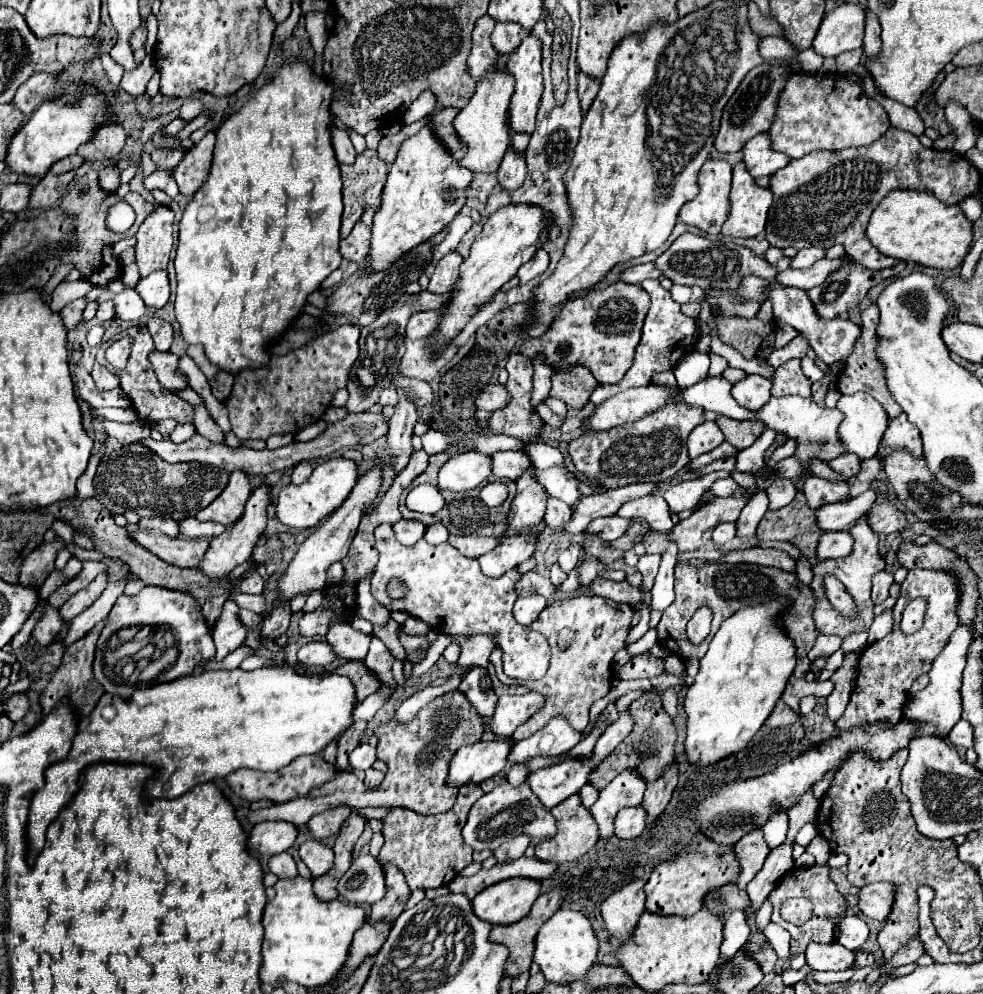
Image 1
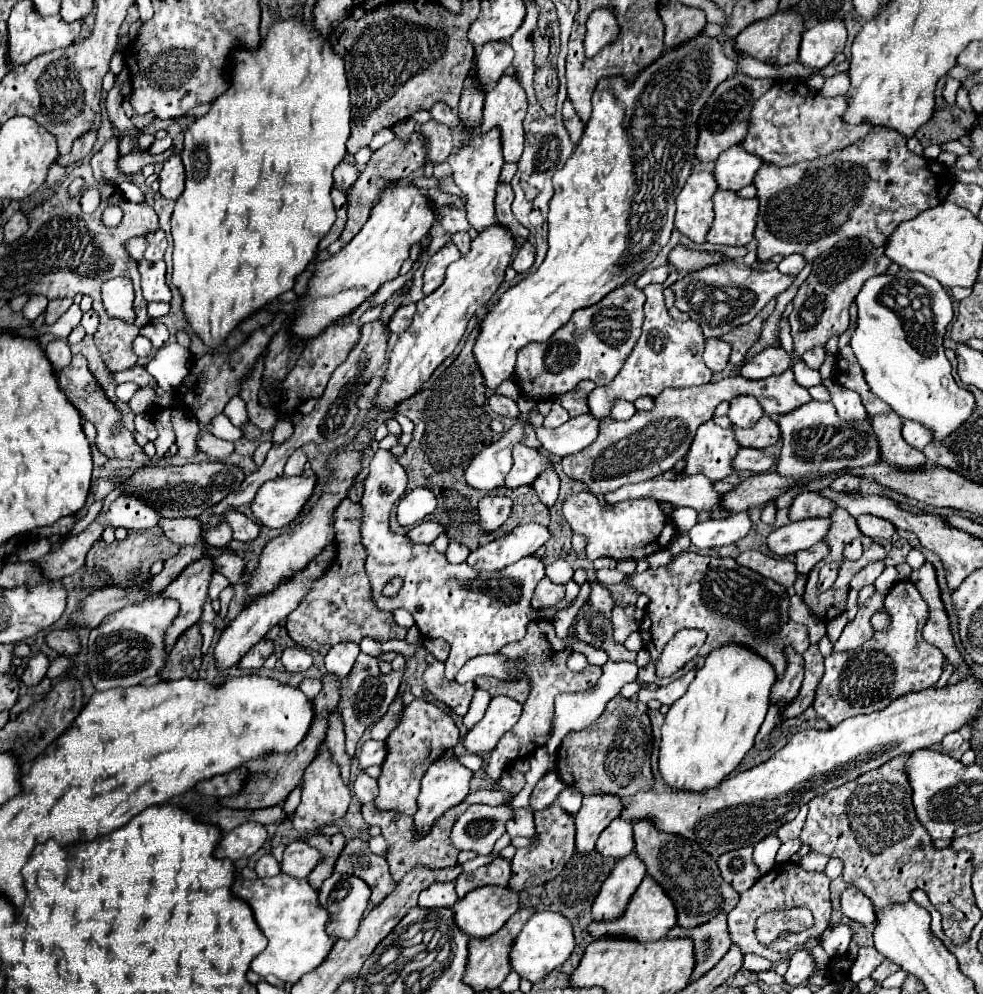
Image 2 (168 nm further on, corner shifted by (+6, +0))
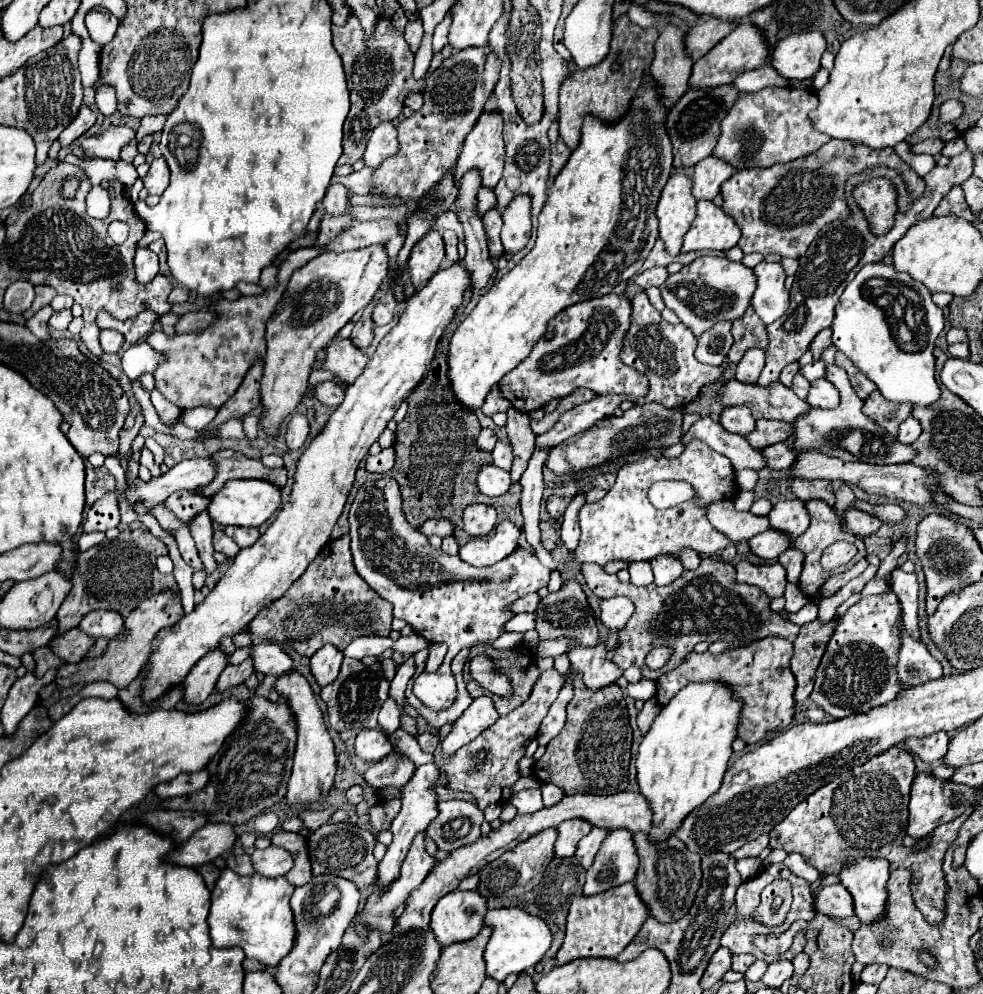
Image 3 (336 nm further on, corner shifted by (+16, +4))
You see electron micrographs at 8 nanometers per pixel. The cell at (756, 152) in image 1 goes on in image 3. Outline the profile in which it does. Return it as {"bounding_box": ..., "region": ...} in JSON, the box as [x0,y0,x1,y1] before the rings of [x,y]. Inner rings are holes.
{"bounding_box":[692,156,734,200],"region":[[[714,156],[700,160],[694,166],[692,196],[696,200],[712,200],[714,196],[718,196],[720,184],[728,180],[732,174],[734,174],[734,168],[730,164],[724,164],[724,160],[716,160]]]}

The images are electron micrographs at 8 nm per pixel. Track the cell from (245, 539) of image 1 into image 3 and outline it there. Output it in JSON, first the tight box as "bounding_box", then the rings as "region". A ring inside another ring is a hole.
{"bounding_box":[56,596,184,690],"region":[[[152,596],[144,600],[126,618],[124,632],[116,640],[112,640],[98,658],[90,658],[80,664],[66,664],[64,668],[58,670],[56,684],[62,688],[68,688],[74,684],[90,684],[96,680],[106,680],[106,682],[112,682],[118,690],[126,688],[140,674],[142,664],[146,664],[150,656],[150,642],[156,636],[156,632],[164,626],[176,624],[182,616],[184,616],[184,610],[180,604],[180,596]]]}

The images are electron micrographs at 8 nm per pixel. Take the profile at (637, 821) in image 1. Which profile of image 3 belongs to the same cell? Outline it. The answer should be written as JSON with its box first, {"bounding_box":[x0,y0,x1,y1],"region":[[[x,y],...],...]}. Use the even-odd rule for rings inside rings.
{"bounding_box":[574,828,608,870],"region":[[[592,828],[590,834],[584,836],[584,838],[578,842],[578,848],[576,848],[574,856],[576,856],[576,860],[580,862],[582,868],[588,870],[588,868],[592,866],[592,860],[594,860],[594,856],[596,856],[596,852],[598,852],[598,848],[600,848],[600,844],[602,844],[602,840],[604,840],[606,834],[608,834],[608,830]]]}

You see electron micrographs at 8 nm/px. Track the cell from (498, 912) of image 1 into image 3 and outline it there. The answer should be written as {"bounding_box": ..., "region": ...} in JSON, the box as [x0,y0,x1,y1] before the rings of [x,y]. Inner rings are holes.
{"bounding_box":[430,890,486,946],"region":[[[454,890],[442,896],[442,900],[434,906],[430,930],[440,946],[470,940],[478,936],[486,910],[486,898],[482,898],[476,890]]]}

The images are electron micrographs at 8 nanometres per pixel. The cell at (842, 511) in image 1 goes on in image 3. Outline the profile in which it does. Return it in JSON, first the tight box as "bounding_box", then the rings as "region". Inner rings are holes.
{"bounding_box":[748,530,788,560],"region":[[[772,530],[754,536],[752,540],[748,540],[748,544],[752,554],[764,560],[776,560],[784,550],[788,550],[788,540],[784,540],[780,532],[772,532]]]}

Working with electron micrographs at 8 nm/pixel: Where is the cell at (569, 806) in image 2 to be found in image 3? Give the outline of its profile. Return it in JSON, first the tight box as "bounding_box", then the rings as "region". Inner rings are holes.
{"bounding_box":[542,784,564,806],"region":[[[542,784],[542,798],[544,798],[544,806],[554,806],[558,804],[560,798],[564,798],[564,792],[554,784]]]}

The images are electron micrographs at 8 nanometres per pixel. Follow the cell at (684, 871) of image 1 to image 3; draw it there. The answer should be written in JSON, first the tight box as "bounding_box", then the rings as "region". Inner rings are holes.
{"bounding_box":[556,882,648,966],"region":[[[632,882],[594,896],[574,896],[566,918],[566,938],[556,954],[556,966],[564,966],[578,958],[616,958],[626,944],[630,944],[632,936],[636,936],[646,918],[648,908],[640,904],[640,896],[636,896]]]}

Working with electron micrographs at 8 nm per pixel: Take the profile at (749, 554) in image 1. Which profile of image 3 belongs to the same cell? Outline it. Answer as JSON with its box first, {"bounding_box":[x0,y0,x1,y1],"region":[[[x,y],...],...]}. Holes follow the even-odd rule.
{"bounding_box":[736,562,786,598],"region":[[[738,562],[736,564],[736,580],[758,586],[762,592],[766,592],[770,598],[780,598],[784,596],[784,586],[786,586],[786,572],[784,568],[774,562],[774,564],[764,564],[764,566],[754,566],[750,562]]]}

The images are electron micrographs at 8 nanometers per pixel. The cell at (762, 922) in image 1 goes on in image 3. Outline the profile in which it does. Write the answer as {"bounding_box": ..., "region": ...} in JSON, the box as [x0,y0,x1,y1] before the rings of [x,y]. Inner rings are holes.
{"bounding_box":[732,954,756,972],"region":[[[738,954],[732,958],[732,970],[736,972],[744,972],[756,958],[752,954]]]}

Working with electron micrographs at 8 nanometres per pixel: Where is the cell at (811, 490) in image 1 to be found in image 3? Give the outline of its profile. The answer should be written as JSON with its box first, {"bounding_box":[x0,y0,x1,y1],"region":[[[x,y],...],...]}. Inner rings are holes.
{"bounding_box":[770,500,810,546],"region":[[[784,500],[778,502],[772,512],[770,512],[770,528],[784,532],[790,536],[790,542],[794,546],[794,540],[806,532],[808,524],[810,524],[810,516],[808,510],[804,508],[802,500]]]}

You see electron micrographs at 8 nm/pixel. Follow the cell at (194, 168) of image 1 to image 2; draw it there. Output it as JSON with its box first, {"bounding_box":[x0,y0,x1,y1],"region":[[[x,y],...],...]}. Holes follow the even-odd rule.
{"bounding_box":[160,154,186,200],"region":[[[174,154],[170,156],[168,162],[164,162],[164,168],[160,172],[160,194],[164,198],[176,200],[184,192],[184,180],[186,180],[186,172],[182,158],[180,154]]]}

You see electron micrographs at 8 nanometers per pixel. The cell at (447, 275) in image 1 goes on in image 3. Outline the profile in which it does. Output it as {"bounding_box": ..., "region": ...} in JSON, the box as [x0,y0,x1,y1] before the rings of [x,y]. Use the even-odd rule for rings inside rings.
{"bounding_box":[408,230,444,286],"region":[[[428,230],[412,248],[408,258],[408,272],[414,286],[428,282],[444,260],[444,242],[438,230]]]}

